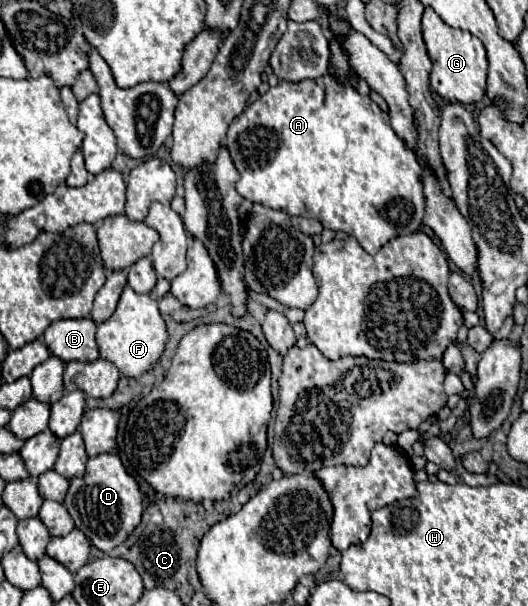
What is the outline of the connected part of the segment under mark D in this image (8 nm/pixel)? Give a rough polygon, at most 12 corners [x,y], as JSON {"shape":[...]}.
{"shape":[[117,453],[87,461],[63,505],[105,553],[135,531],[139,483]]}

